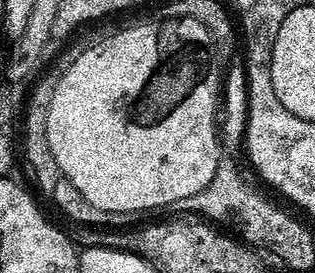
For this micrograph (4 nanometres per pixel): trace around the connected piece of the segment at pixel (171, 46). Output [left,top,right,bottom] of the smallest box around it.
[48,19,220,211]

